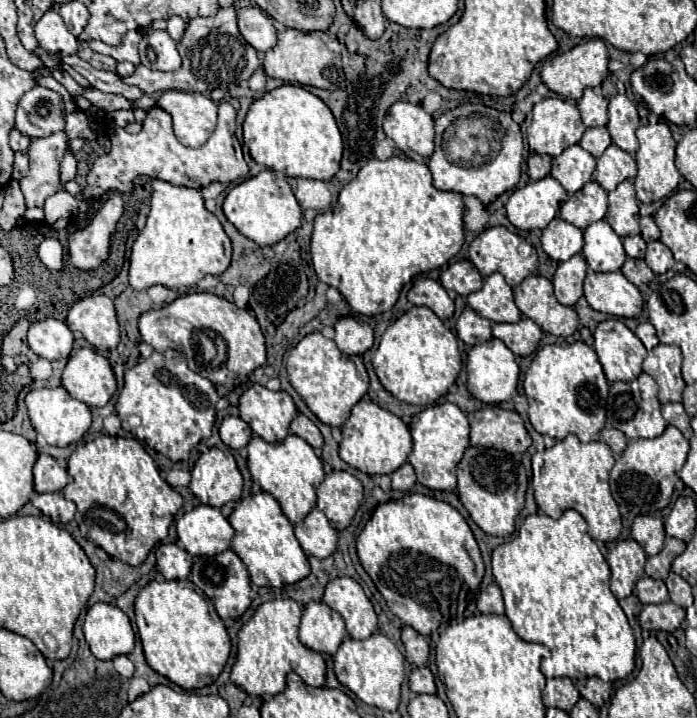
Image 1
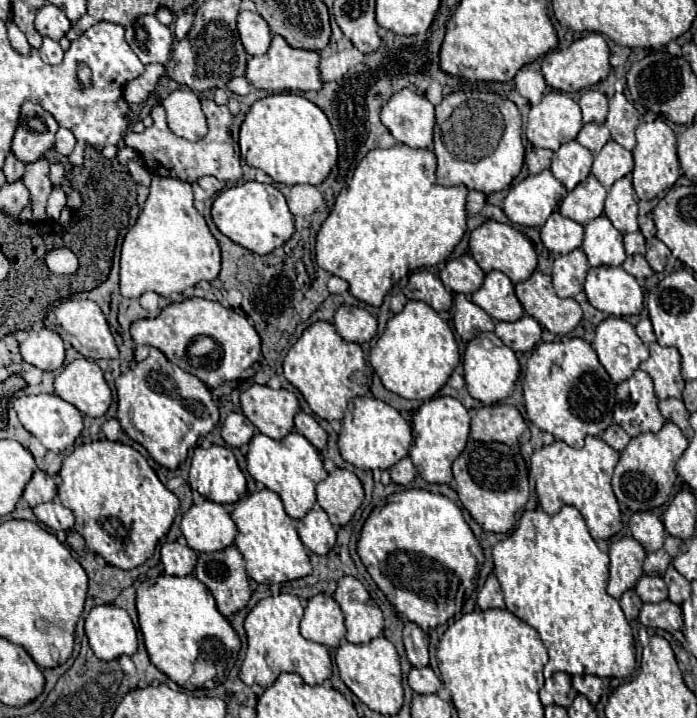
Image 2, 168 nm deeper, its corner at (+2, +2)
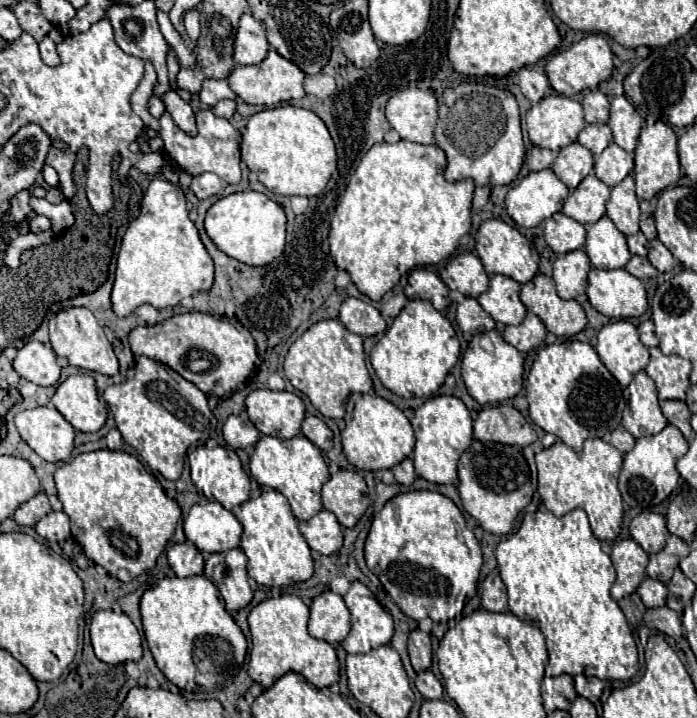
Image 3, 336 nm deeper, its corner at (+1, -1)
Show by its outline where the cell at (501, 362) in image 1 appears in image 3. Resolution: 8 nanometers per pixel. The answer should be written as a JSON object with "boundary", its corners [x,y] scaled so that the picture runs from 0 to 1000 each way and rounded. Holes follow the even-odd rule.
{"boundary":[[[697,461],[690,467],[690,472],[689,467],[683,467],[674,475],[669,492],[663,494],[663,531],[674,553],[680,553],[692,564],[709,564],[735,556],[749,542],[749,522],[752,522],[749,492],[740,483],[729,481],[720,464],[714,461]]]}

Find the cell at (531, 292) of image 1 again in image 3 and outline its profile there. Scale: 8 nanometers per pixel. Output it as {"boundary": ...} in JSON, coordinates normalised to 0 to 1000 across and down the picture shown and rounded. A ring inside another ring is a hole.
{"boundary":[[[772,380],[763,391],[749,397],[749,422],[769,436],[783,458],[795,467],[821,469],[841,455],[841,439],[829,419],[809,419],[798,408],[795,389]]]}

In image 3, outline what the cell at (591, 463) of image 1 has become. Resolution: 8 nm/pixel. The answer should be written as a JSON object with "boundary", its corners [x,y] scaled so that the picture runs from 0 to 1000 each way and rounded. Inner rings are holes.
{"boundary":[[[841,611],[835,631],[821,628],[806,614],[778,625],[768,634],[772,648],[772,687],[778,701],[806,720],[821,709],[838,709],[844,714],[849,742],[861,753],[881,753],[892,737],[892,692],[887,684],[887,662],[892,653],[892,631],[864,611]]]}

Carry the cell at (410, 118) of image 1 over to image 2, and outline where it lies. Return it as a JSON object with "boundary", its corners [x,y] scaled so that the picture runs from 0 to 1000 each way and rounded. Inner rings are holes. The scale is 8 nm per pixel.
{"boundary":[[[590,125],[570,128],[549,148],[547,170],[570,198],[590,206],[618,209],[624,153],[610,134]]]}

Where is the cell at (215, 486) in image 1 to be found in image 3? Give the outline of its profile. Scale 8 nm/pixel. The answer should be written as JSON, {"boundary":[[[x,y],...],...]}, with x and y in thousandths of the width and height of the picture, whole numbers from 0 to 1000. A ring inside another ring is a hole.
{"boundary":[[[281,623],[270,634],[270,645],[275,653],[275,670],[278,675],[304,698],[319,701],[324,709],[333,709],[339,703],[347,703],[359,692],[359,664],[347,653],[347,645],[341,634],[333,625],[324,623]]]}

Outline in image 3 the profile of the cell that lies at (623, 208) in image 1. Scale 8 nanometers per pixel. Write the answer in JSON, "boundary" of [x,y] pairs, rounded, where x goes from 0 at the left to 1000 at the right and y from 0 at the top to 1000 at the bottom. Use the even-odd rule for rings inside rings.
{"boundary":[[[901,244],[895,252],[890,252],[878,263],[878,272],[869,283],[869,297],[895,327],[910,327],[918,322],[918,316],[915,316],[918,288],[915,288],[915,274],[910,269],[907,244]]]}

